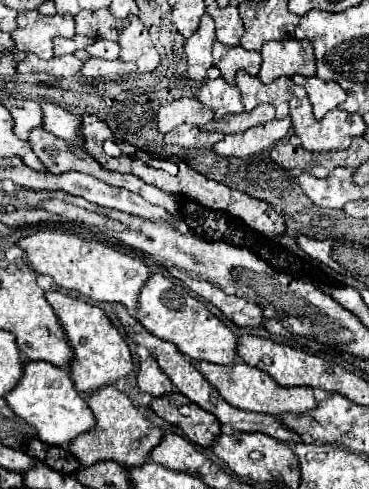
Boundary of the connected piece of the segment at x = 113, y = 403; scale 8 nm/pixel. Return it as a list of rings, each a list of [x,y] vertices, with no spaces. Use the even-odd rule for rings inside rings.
[[[115,385],[101,387],[89,397],[89,407],[97,419],[97,427],[85,435],[79,435],[69,445],[69,451],[79,459],[83,467],[95,465],[99,461],[115,461],[125,467],[145,465],[149,461],[149,453],[157,443],[163,439],[163,429],[153,427],[147,417],[137,413],[133,403],[127,399],[125,393],[117,391]]]

